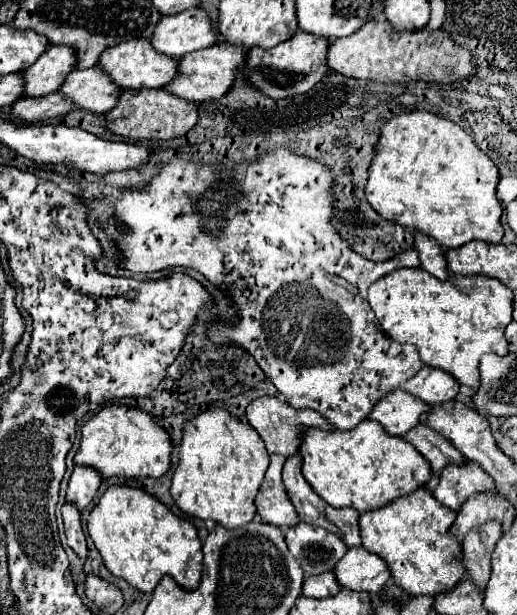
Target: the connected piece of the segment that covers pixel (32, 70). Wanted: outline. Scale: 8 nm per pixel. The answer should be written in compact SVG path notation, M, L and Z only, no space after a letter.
M50 45L32 67L24 69L24 95L38 97L42 93L54 93L60 89L60 83L72 71L76 63L74 51L66 45Z

